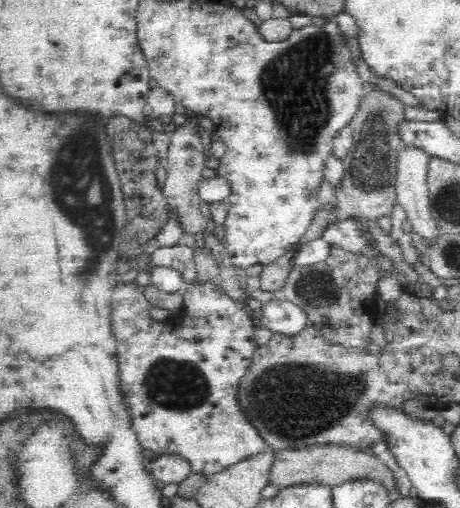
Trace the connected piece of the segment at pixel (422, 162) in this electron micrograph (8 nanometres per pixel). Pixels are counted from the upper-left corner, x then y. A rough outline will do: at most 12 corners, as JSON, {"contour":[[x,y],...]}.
{"contour":[[402,143],[397,204],[426,241],[441,231],[428,202],[429,153]]}

